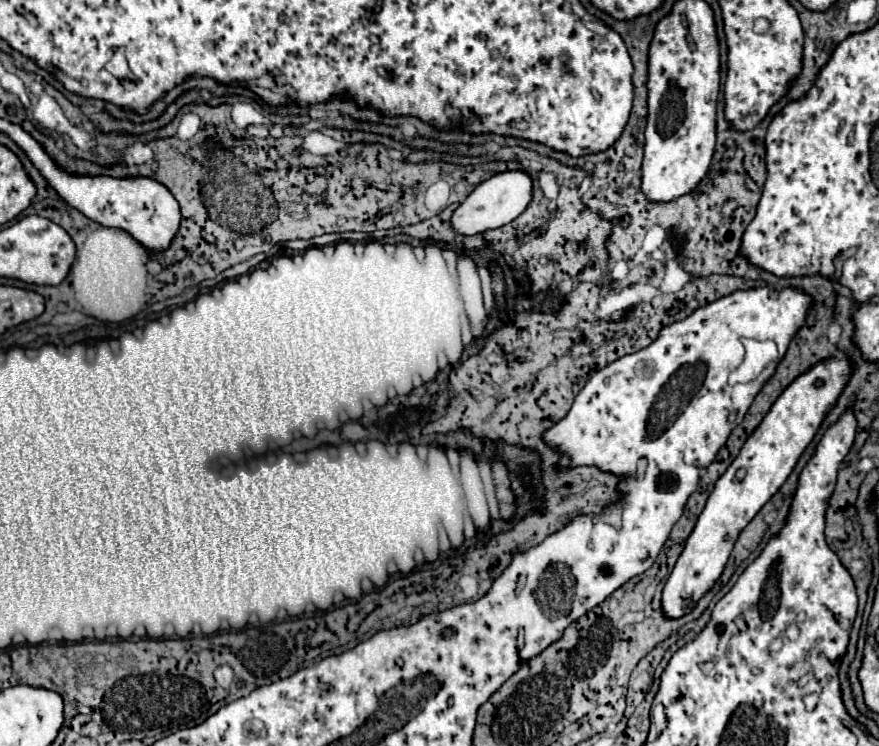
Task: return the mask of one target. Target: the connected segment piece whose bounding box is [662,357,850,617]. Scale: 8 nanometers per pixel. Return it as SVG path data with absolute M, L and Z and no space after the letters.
M834 357L830 361L814 365L808 373L792 381L788 389L778 397L778 401L772 405L758 429L744 443L740 455L732 461L732 465L714 485L708 503L696 521L694 531L690 533L674 571L664 585L662 609L666 617L684 615L698 603L698 599L706 591L712 589L712 585L722 575L722 569L740 531L788 479L798 457L820 429L824 415L842 393L848 377L850 361L846 357Z

